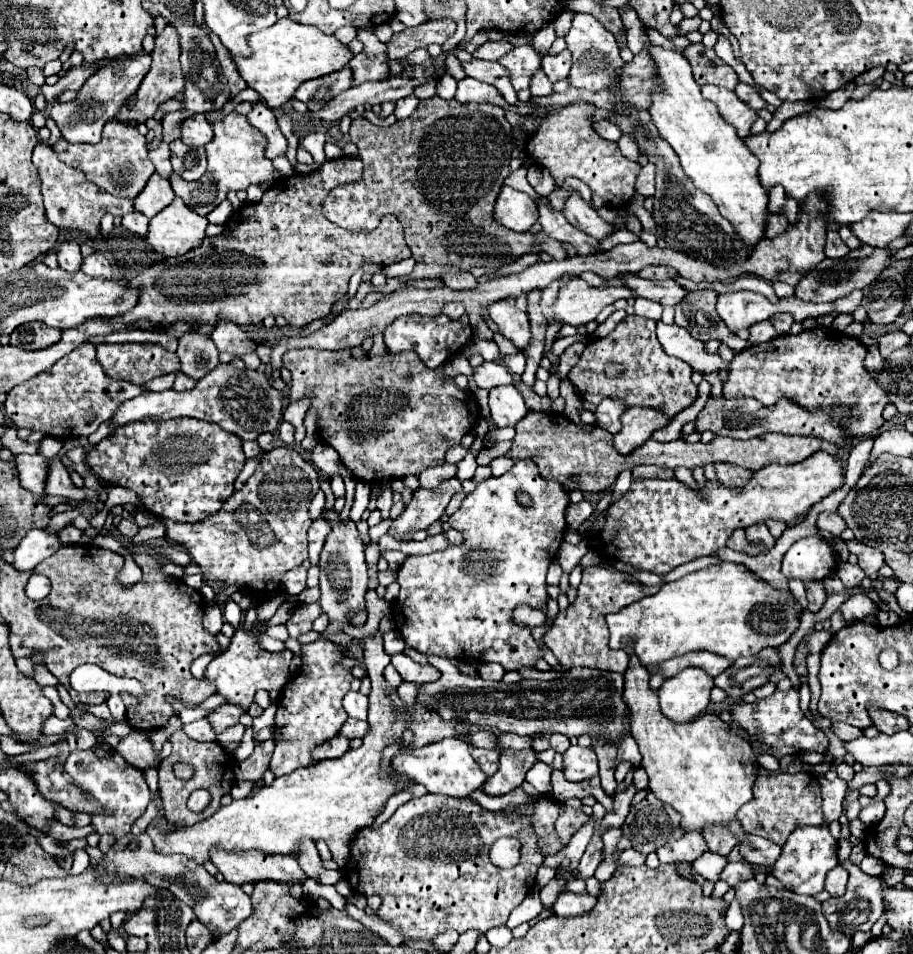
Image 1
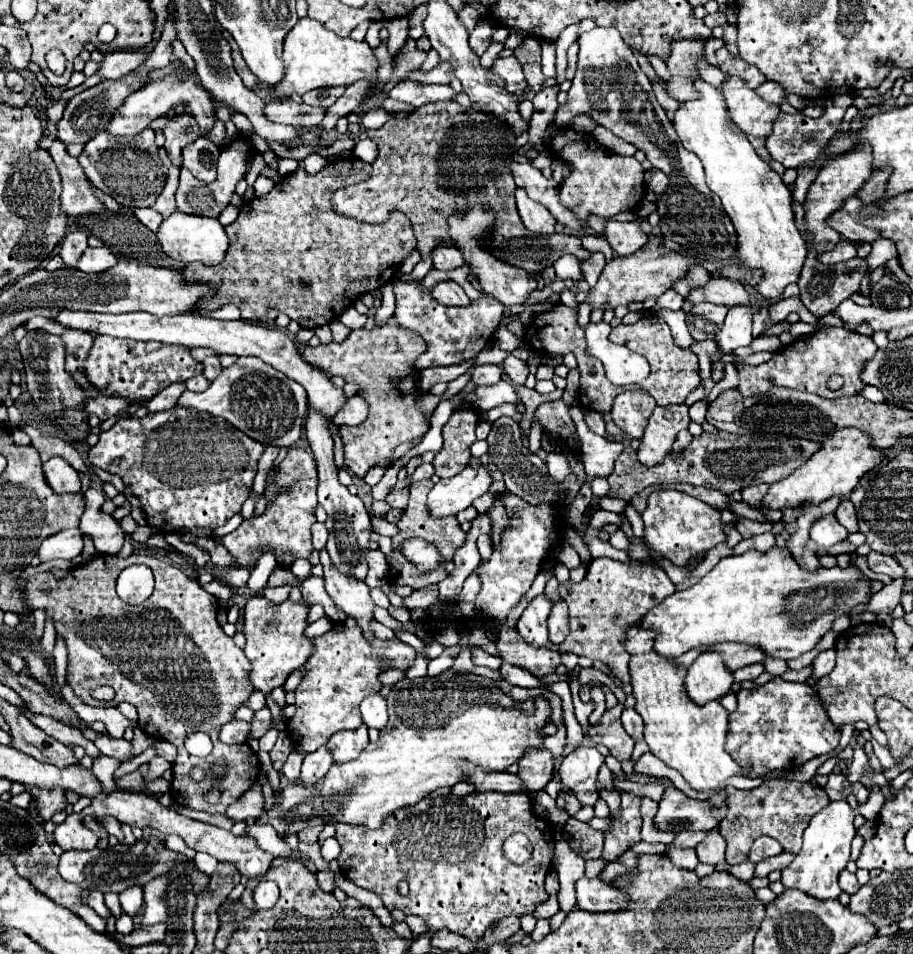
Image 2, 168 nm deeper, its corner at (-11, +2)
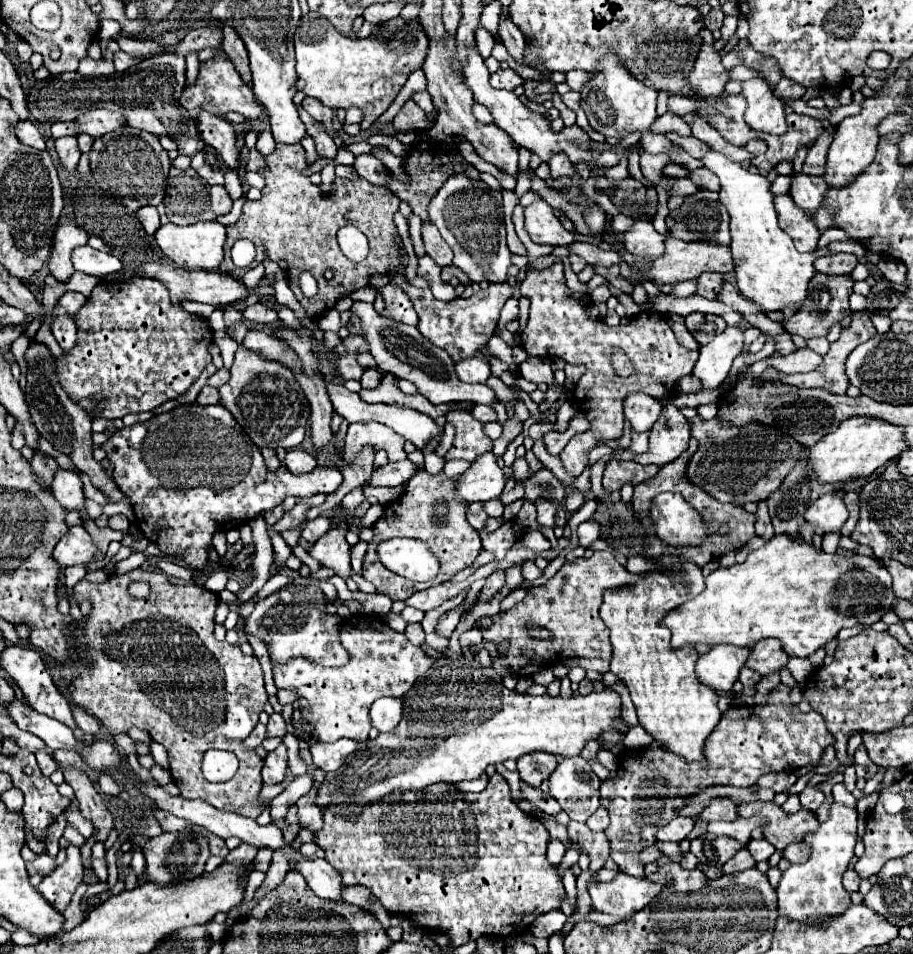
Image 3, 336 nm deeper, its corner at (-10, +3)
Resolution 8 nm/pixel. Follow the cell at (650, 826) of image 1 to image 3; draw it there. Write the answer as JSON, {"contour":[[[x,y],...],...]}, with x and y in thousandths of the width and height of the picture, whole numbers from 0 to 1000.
{"contour":[[[781,838],[781,842],[768,852],[772,861],[807,861],[807,844],[801,838]]]}

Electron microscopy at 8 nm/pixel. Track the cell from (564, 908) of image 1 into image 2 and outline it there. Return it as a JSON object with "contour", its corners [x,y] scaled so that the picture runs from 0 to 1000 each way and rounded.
{"contour":[[[642,918],[631,925],[631,950],[644,956],[667,956],[686,953],[686,939],[655,920],[644,922]]]}

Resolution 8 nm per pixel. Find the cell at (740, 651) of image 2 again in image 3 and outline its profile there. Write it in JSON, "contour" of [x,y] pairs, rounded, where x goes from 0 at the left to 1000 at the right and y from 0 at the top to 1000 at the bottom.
{"contour":[[[836,670],[825,678],[816,697],[834,708],[844,708],[849,703],[855,703],[862,697],[862,693],[864,687],[860,684],[853,670]]]}

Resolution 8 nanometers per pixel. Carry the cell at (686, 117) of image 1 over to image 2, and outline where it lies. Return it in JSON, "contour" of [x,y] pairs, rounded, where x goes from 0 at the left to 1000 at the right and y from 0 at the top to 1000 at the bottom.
{"contour":[[[762,80],[760,92],[767,101],[762,105],[747,107],[738,117],[740,140],[747,153],[769,168],[773,193],[789,205],[791,216],[806,239],[808,268],[813,277],[837,283],[837,294],[828,300],[828,304],[837,312],[850,317],[863,298],[874,296],[885,266],[885,258],[870,233],[867,203],[854,182],[846,180],[841,170],[828,161],[819,143],[800,132],[795,105],[789,94],[771,86],[767,80]]]}

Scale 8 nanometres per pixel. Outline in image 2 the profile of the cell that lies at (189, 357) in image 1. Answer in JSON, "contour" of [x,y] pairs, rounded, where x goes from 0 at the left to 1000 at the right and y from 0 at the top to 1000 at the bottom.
{"contour":[[[239,371],[228,373],[228,375],[223,377],[223,394],[226,394],[228,398],[234,398],[234,396],[241,392],[241,388],[243,388],[243,384],[241,384],[241,373],[239,373]]]}

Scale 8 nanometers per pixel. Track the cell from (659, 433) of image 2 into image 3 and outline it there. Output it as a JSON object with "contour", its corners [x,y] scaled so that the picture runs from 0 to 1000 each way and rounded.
{"contour":[[[731,425],[724,439],[713,448],[711,471],[704,477],[696,477],[693,483],[702,487],[720,487],[726,490],[742,481],[755,469],[755,443],[746,435],[746,431],[737,425]]]}

